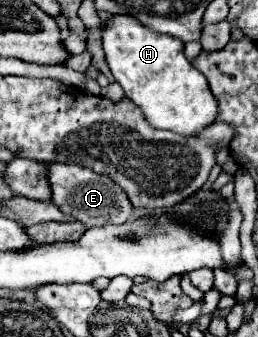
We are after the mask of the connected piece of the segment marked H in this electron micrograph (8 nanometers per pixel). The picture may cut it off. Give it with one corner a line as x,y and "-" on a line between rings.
112,16
102,34
102,42
104,42
104,52
106,52
106,62
114,80
124,88
126,98
130,98
144,112
144,118
150,122
150,126
158,130
172,130
182,136
192,136
192,134
200,134
200,130
216,122
218,102
214,94
210,92
210,86
204,74
200,74
186,60
184,42
180,42
178,38
160,34
160,32
148,30
132,16

